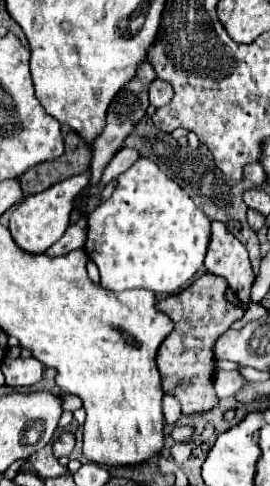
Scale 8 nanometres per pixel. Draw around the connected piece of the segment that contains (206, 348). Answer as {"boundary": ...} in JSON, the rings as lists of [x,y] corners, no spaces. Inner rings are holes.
{"boundary":[[[205,273],[193,285],[189,285],[181,293],[161,299],[157,305],[175,323],[175,329],[169,333],[169,337],[161,343],[157,351],[157,369],[161,373],[163,391],[181,401],[181,409],[185,415],[209,411],[217,403],[211,379],[211,345],[217,339],[217,335],[225,333],[231,327],[231,323],[241,319],[241,315],[245,313],[241,307],[225,301],[225,291],[225,279]]]}

